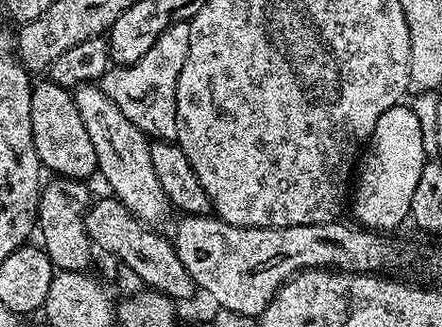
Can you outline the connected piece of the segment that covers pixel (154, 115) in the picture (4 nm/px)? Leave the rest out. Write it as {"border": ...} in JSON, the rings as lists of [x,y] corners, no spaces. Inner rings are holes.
{"border":[[[175,19],[156,38],[154,44],[138,60],[115,67],[101,77],[100,87],[147,137],[170,136],[178,131],[178,107],[176,106],[176,82],[180,70],[184,70],[184,58],[188,58],[190,25],[185,19]]]}

